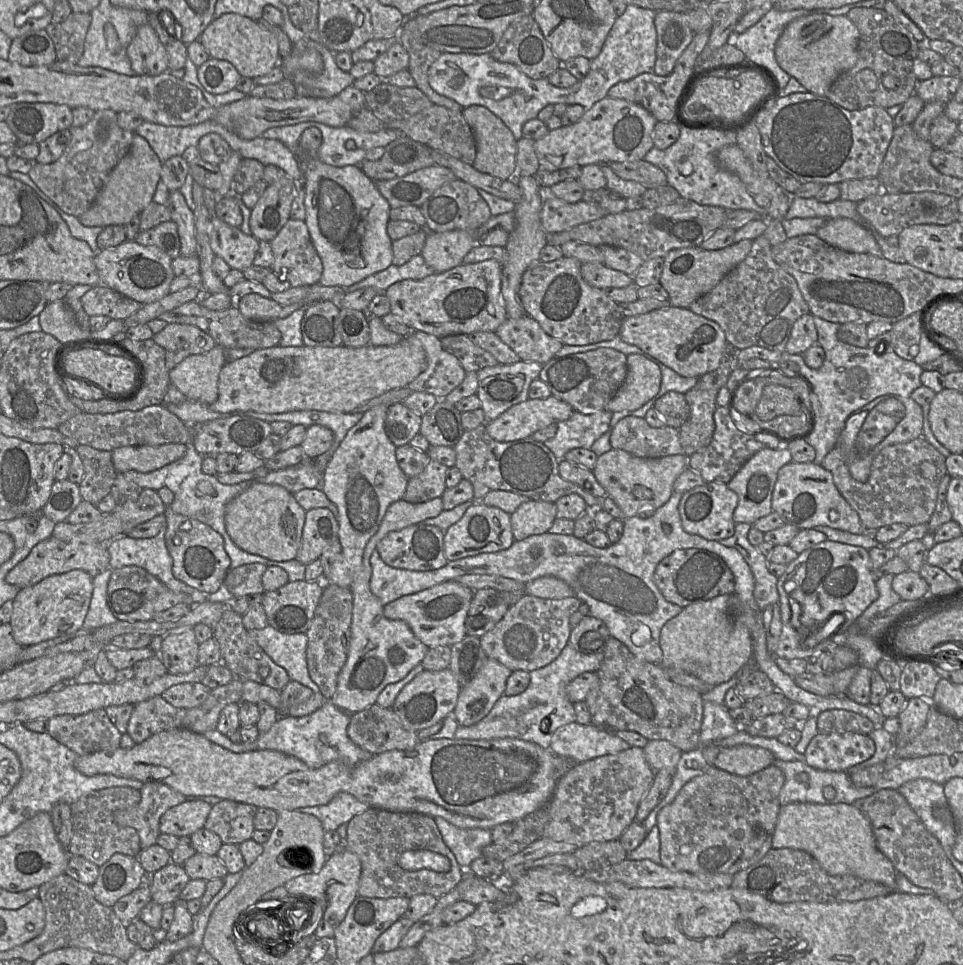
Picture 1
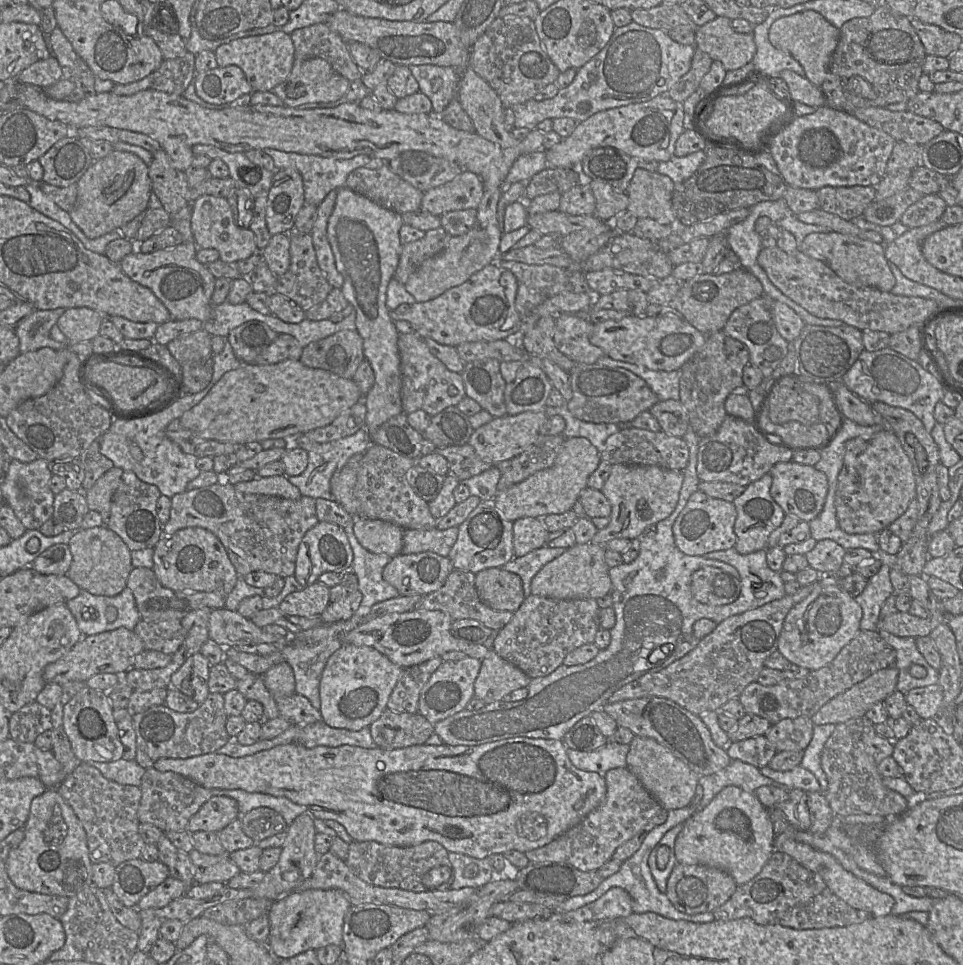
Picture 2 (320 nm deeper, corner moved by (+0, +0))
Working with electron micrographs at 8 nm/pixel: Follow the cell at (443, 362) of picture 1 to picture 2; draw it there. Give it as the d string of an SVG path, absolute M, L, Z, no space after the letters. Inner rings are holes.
M400 334L398 338L398 348L401 358L401 400L403 413L410 414L417 410L424 410L431 417L436 416L448 407L456 406L466 396L465 385L461 374L450 371L437 357L430 351L424 339L418 334ZM450 386L455 386L458 389L456 396L450 396L448 389Z

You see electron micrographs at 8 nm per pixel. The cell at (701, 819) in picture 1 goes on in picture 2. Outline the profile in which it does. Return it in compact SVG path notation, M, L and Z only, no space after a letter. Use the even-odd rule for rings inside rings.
M677 862L668 878L665 894L681 912L699 914L713 912L724 904L736 889L736 882L724 870L704 865L687 865Z

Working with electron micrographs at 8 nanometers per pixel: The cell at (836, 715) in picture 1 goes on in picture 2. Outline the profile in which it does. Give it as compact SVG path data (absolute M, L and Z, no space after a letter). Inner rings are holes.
M865 716L836 724L821 755L821 767L828 781L826 799L834 815L870 814L891 819L909 809L902 795L883 785L883 777L877 769L883 759L892 756L893 749L893 742L879 736Z

